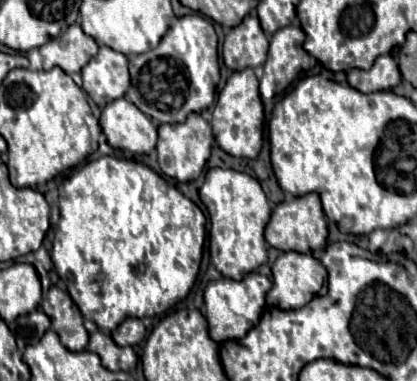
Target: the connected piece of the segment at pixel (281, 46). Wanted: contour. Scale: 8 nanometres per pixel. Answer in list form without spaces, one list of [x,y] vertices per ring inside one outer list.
[[[292,25],[272,35],[264,77],[260,81],[260,95],[264,99],[274,99],[284,93],[300,73],[310,69],[310,55],[302,47],[304,39],[304,31]]]

